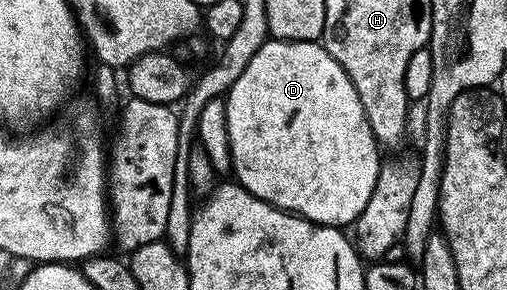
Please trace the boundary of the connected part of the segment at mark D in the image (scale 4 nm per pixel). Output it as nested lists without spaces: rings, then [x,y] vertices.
[[[266,40],[256,51],[256,55],[252,56],[251,62],[241,72],[240,77],[232,83],[224,100],[228,119],[228,139],[230,140],[230,167],[233,180],[237,184],[244,186],[252,195],[256,195],[256,199],[274,205],[278,209],[284,209],[288,213],[296,213],[305,221],[315,221],[318,225],[335,227],[347,227],[346,225],[350,227],[355,224],[376,187],[380,166],[380,158],[378,159],[380,146],[364,115],[364,107],[360,103],[360,95],[356,95],[356,87],[352,83],[352,79],[348,79],[344,67],[340,67],[340,63],[336,63],[336,59],[332,59],[332,55],[328,55],[325,45],[318,41]]]

